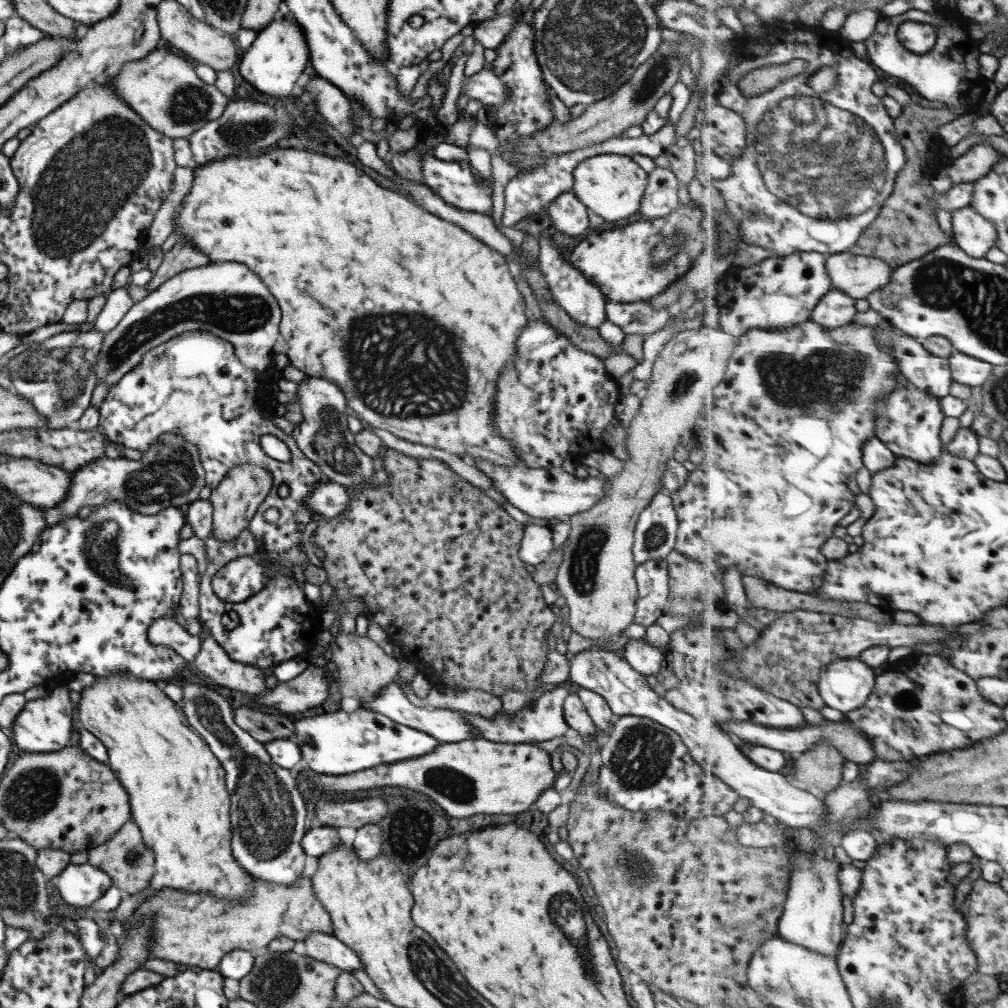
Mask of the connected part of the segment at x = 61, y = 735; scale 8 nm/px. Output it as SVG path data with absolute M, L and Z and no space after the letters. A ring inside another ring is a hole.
M66 683L54 685L46 698L26 701L21 712L17 714L8 735L14 750L18 752L57 752L69 744L71 736L71 710L73 704L69 699L69 687Z

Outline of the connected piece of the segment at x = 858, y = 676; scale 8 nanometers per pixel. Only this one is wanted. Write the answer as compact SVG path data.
M860 657L841 659L821 671L818 686L827 706L848 716L863 709L875 690L877 677L873 666Z

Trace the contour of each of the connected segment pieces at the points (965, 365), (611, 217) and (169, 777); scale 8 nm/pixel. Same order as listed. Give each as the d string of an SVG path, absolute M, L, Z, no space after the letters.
M955 352L949 359L954 381L966 386L983 387L995 369L993 364Z
M598 154L583 159L573 168L570 191L587 210L591 210L605 222L615 222L638 212L646 184L647 173L630 156Z
M123 671L93 678L93 683L79 691L76 719L105 747L107 765L128 794L130 821L140 831L143 845L154 856L154 874L147 889L121 898L117 907L106 914L111 921L111 933L118 939L121 919L157 889L167 887L183 892L207 892L215 898L225 897L229 902L239 902L251 896L252 876L231 855L230 801L225 786L221 763L213 756L207 743L187 723L181 707L171 701L156 682L123 675Z

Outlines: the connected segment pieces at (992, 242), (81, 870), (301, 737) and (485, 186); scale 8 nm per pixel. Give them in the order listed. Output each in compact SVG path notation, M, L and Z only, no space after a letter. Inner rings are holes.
M971 205L953 213L953 226L949 230L956 244L973 258L985 258L993 246L997 247L999 233L995 223Z
M69 864L51 882L59 891L65 904L87 906L105 894L112 883L101 870L84 864Z
M363 709L353 712L322 712L319 716L296 718L292 739L299 745L301 765L319 774L349 774L355 770L371 768L377 764L393 764L421 754L429 754L440 744L429 734L397 724L386 716Z
M423 154L421 158L421 173L423 173L423 184L435 192L445 204L449 204L459 210L467 212L479 212L485 216L491 216L491 183L486 179L475 180L473 172L469 167L467 159L457 160L455 162L443 162L437 160L432 154Z

